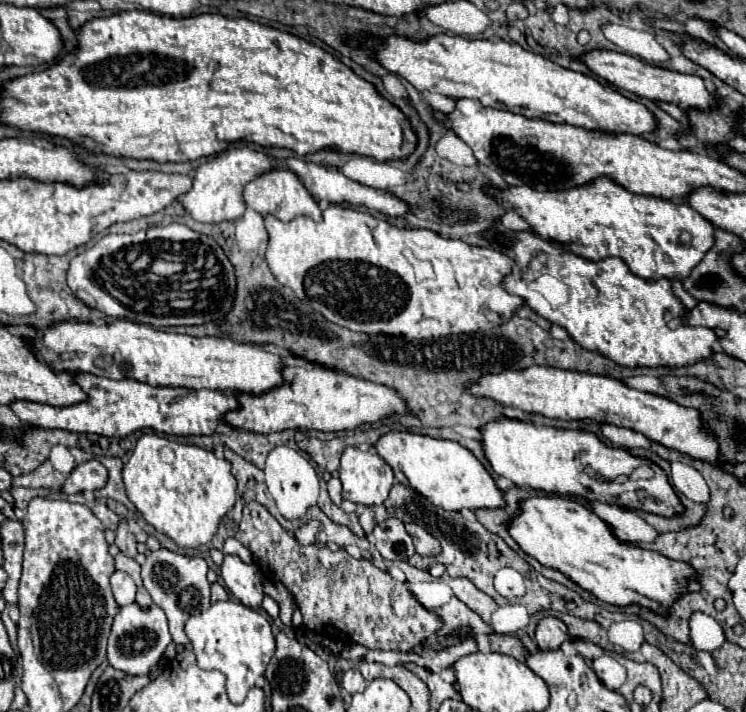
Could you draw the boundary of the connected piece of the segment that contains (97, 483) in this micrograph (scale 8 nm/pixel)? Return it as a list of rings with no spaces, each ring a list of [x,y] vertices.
[[[88,460],[84,464],[78,464],[70,478],[66,480],[62,492],[66,494],[76,494],[76,492],[94,492],[104,488],[108,482],[108,470],[104,464],[100,464],[98,460]]]

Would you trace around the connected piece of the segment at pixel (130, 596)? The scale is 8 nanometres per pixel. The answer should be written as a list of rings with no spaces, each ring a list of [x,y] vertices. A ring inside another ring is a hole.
[[[114,572],[110,578],[110,584],[112,584],[112,594],[114,594],[114,600],[118,606],[134,602],[136,584],[126,572]]]

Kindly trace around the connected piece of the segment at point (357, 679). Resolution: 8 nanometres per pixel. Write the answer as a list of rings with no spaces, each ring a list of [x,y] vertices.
[[[350,668],[350,670],[344,672],[342,686],[344,686],[346,692],[356,694],[356,692],[364,692],[364,688],[366,688],[366,680],[364,680],[364,676],[360,674],[358,668]]]

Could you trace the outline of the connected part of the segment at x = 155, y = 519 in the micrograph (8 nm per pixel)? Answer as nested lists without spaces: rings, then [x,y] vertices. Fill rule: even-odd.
[[[156,434],[138,438],[122,476],[126,492],[142,516],[182,548],[208,544],[216,534],[222,516],[236,502],[236,478],[230,472],[228,460],[218,460],[212,450],[178,444]],[[168,450],[170,456],[164,458],[164,452]]]

